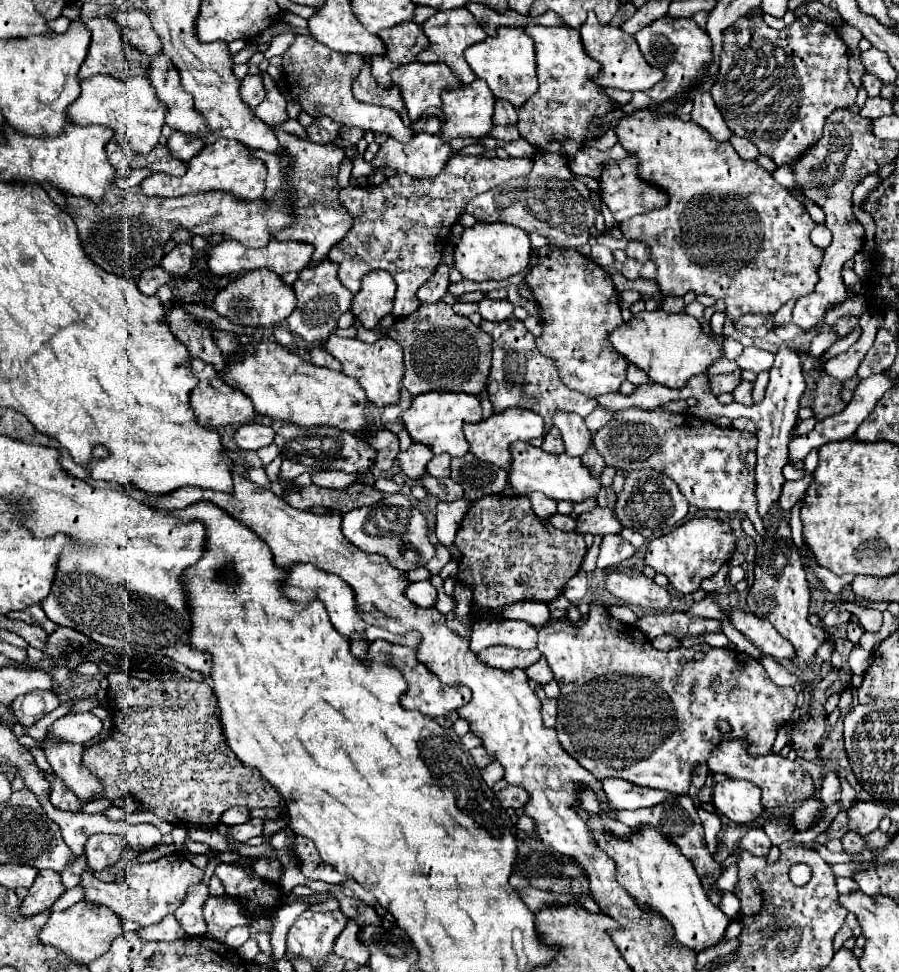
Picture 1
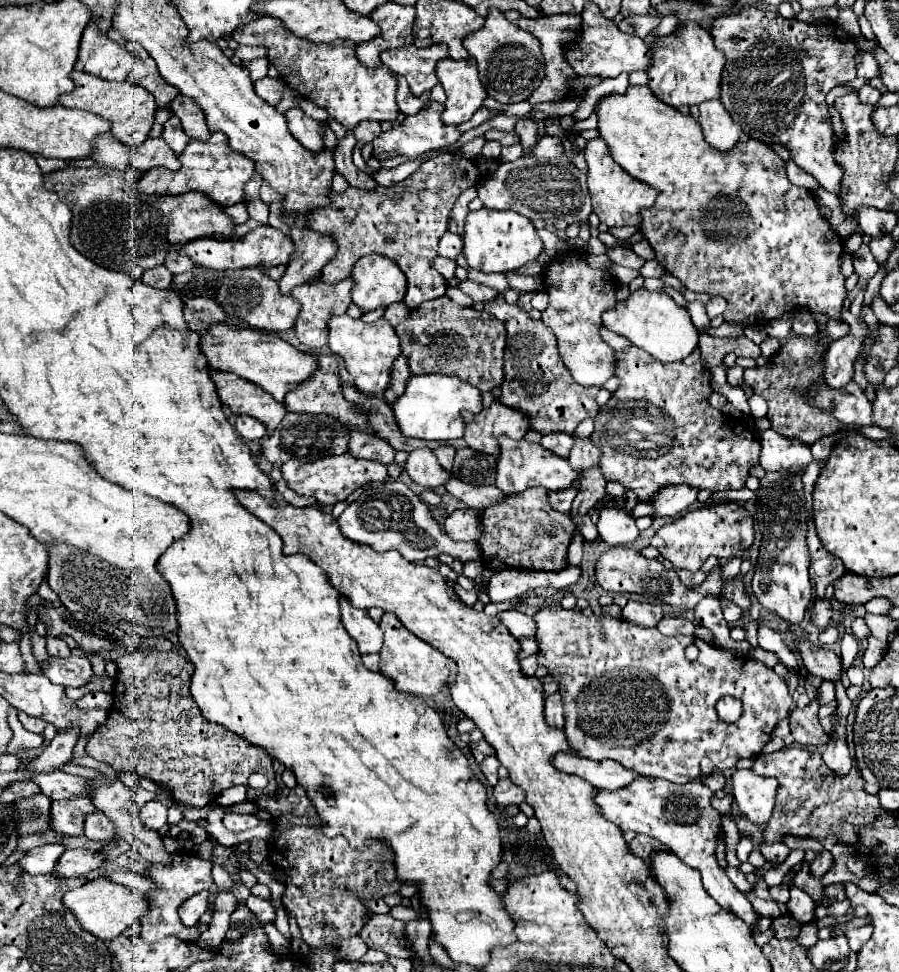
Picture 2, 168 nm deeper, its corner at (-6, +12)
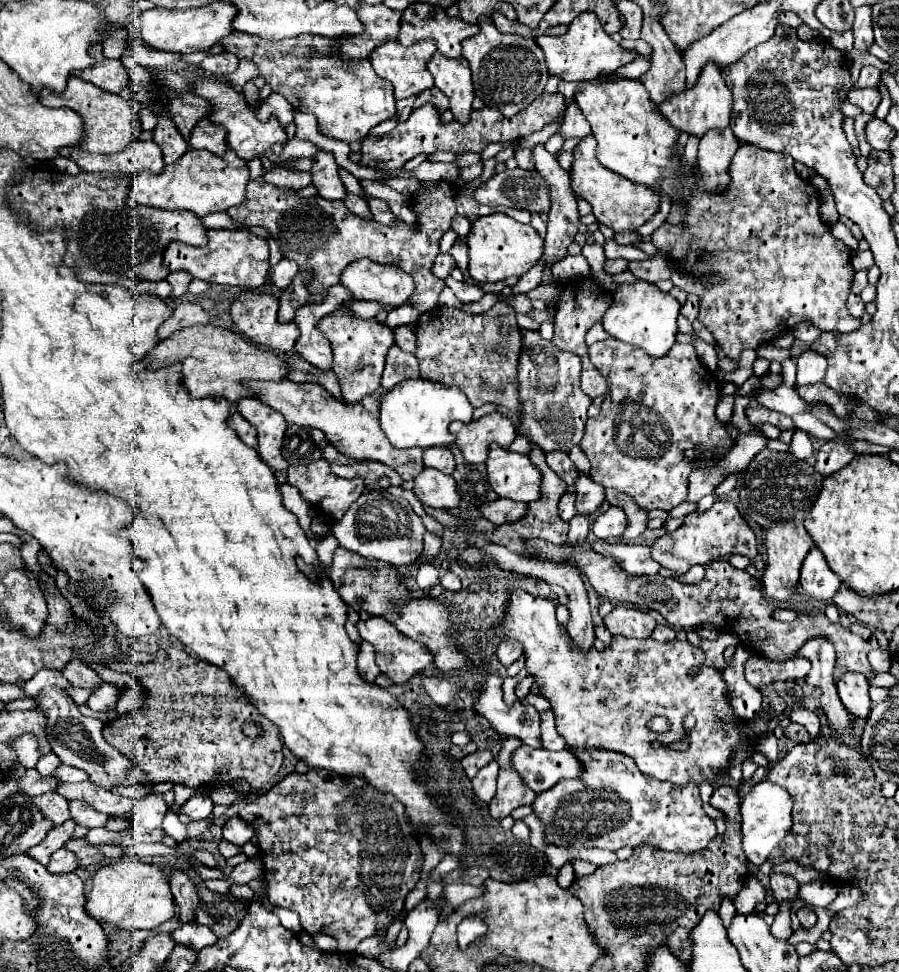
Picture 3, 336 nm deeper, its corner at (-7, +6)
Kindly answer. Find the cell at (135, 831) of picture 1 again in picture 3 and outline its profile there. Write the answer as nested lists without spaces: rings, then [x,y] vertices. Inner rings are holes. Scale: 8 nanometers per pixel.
[[[151,793],[137,801],[137,805],[131,813],[131,821],[133,821],[133,825],[141,825],[145,829],[155,829],[155,827],[161,827],[165,813],[167,813],[167,803],[165,803],[163,795]]]

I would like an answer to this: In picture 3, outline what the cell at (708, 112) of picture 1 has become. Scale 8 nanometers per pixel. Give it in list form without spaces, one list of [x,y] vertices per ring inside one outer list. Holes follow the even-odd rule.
[[[727,127],[723,131],[707,131],[699,141],[699,191],[723,193],[729,187],[729,165],[739,149],[739,139]]]

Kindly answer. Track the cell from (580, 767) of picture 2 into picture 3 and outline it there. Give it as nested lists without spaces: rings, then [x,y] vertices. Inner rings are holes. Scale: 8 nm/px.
[[[521,745],[511,753],[511,763],[523,783],[535,793],[551,789],[561,779],[575,779],[583,773],[579,759],[569,749],[555,753]]]

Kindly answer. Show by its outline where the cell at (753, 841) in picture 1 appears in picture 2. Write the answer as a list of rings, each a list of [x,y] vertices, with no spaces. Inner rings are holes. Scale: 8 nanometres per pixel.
[[[764,841],[764,843],[760,845],[760,851],[762,851],[762,855],[764,855],[766,859],[774,861],[774,865],[782,863],[782,861],[788,857],[788,853],[790,853],[790,849],[788,849],[784,843],[778,843],[778,841],[774,841],[774,845],[766,845],[766,841]]]

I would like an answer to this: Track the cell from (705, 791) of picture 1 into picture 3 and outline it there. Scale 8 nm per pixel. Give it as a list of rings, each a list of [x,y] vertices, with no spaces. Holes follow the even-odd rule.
[[[725,899],[725,901],[721,903],[721,907],[719,907],[719,917],[721,917],[721,921],[723,921],[725,927],[727,927],[727,923],[731,923],[731,919],[735,917],[735,905],[733,905],[731,899]]]

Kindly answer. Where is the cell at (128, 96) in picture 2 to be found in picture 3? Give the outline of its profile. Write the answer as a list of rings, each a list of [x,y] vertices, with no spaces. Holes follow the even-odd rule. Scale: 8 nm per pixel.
[[[73,75],[69,77],[67,89],[61,95],[49,93],[47,89],[43,89],[39,93],[39,101],[47,107],[69,107],[69,109],[73,109],[75,113],[81,115],[85,135],[83,135],[83,143],[79,143],[79,149],[89,151],[89,153],[117,153],[117,151],[123,151],[141,131],[141,127],[135,119],[137,107],[133,107],[131,101],[127,101],[121,95],[101,91],[93,83],[87,83],[87,81],[83,81],[79,77],[73,77]]]

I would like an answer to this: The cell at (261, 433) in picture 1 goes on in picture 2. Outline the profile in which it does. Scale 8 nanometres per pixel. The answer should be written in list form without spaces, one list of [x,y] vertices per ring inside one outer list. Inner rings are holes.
[[[238,415],[234,427],[236,427],[236,431],[240,433],[240,437],[242,437],[244,441],[262,439],[262,437],[266,435],[266,427],[264,427],[258,419],[252,419],[250,415]]]

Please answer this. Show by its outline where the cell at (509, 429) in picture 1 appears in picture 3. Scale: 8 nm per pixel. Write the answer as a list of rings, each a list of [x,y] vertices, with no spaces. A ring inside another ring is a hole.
[[[497,411],[471,423],[453,421],[449,431],[457,437],[455,445],[461,449],[467,463],[485,463],[491,443],[507,449],[517,437],[511,419]]]

